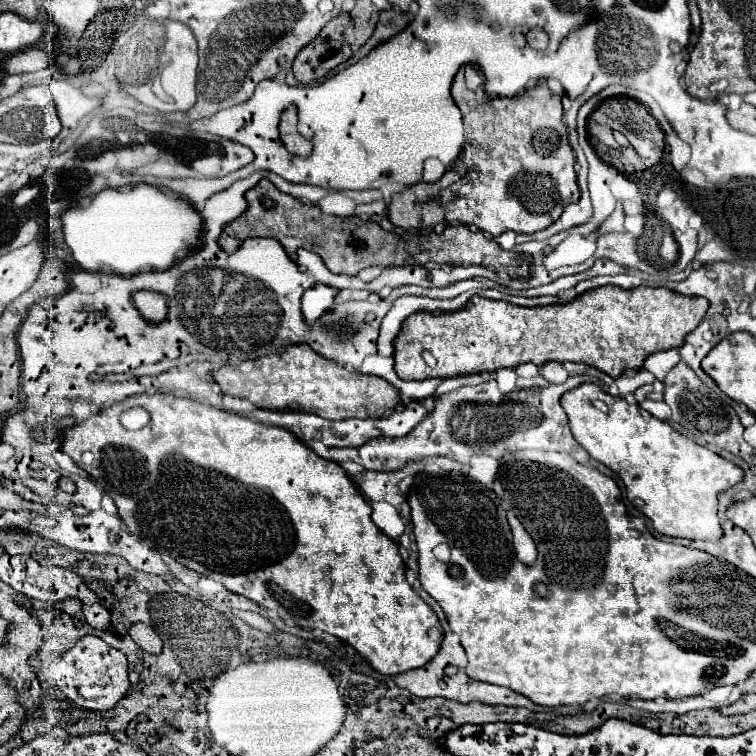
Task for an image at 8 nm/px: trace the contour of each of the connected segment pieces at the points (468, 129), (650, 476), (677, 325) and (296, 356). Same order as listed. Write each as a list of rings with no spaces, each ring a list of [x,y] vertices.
[[[459,71],[453,81],[451,95],[455,105],[463,113],[465,123],[465,149],[459,155],[457,163],[459,167],[465,167],[467,173],[463,177],[473,179],[473,185],[461,187],[461,191],[465,191],[465,199],[455,199],[449,205],[439,205],[441,211],[437,211],[437,215],[443,217],[443,221],[473,225],[485,233],[491,233],[491,237],[497,237],[505,231],[535,233],[553,225],[569,203],[579,201],[579,187],[573,169],[575,155],[569,147],[567,129],[561,121],[561,97],[551,93],[547,85],[537,85],[535,89],[529,89],[523,95],[511,99],[489,99],[487,95],[483,95],[483,91],[469,89]]]
[[[583,383],[577,389],[567,391],[561,397],[561,405],[569,417],[569,427],[577,443],[593,459],[621,475],[627,489],[627,499],[635,509],[639,509],[653,521],[657,533],[665,537],[703,541],[719,541],[723,537],[723,529],[717,517],[717,495],[729,491],[733,485],[743,481],[745,473],[741,467],[677,433],[667,421],[661,421],[653,417],[649,411],[641,409],[639,403],[625,401],[625,397],[611,397],[593,383]]]
[[[605,285],[593,291],[587,291],[583,295],[579,295],[575,301],[565,303],[565,305],[545,305],[545,307],[519,307],[519,305],[511,305],[507,301],[491,301],[491,299],[483,299],[479,295],[473,295],[469,299],[469,303],[465,305],[465,309],[455,311],[455,313],[415,313],[409,319],[405,319],[401,335],[395,339],[395,371],[399,375],[399,379],[403,381],[413,381],[413,379],[431,379],[431,377],[457,377],[457,375],[471,375],[471,373],[483,373],[483,371],[497,371],[501,367],[517,367],[523,363],[535,363],[535,365],[545,365],[549,361],[557,361],[557,363],[587,363],[597,367],[599,371],[611,375],[613,379],[617,379],[623,371],[627,369],[641,369],[643,361],[655,353],[655,351],[667,351],[667,349],[675,349],[681,347],[685,343],[685,335],[691,333],[705,317],[709,309],[709,301],[703,297],[689,297],[689,295],[679,295],[675,291],[669,291],[665,287],[635,287],[635,289],[619,289],[617,285]]]
[[[289,345],[281,353],[245,361],[241,365],[225,365],[215,369],[211,375],[223,393],[247,399],[261,409],[297,409],[335,421],[351,417],[375,419],[401,405],[399,391],[385,379],[347,371],[345,367],[315,353],[309,345]]]

